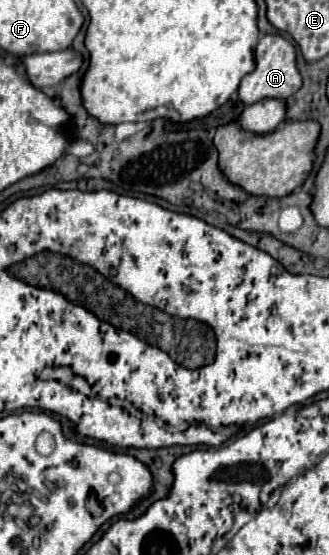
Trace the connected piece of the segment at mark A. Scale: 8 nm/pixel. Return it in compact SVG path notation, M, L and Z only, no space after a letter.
M265 35L255 49L255 71L241 79L237 89L239 99L245 105L253 105L261 99L289 99L301 87L301 75L295 67L295 47L281 35Z

